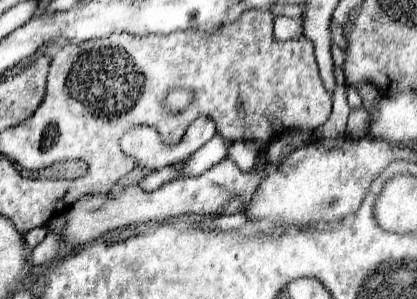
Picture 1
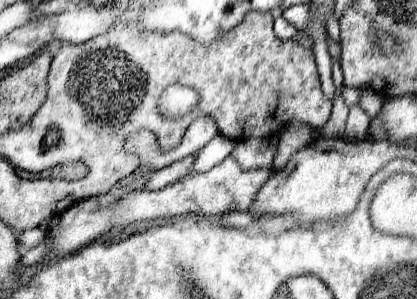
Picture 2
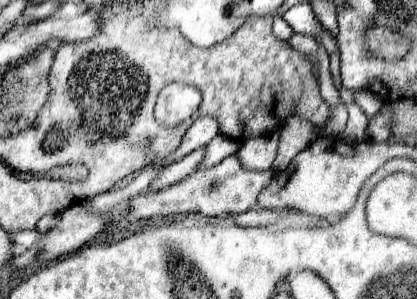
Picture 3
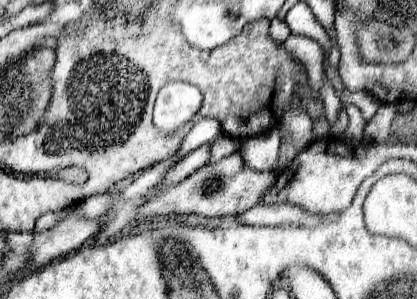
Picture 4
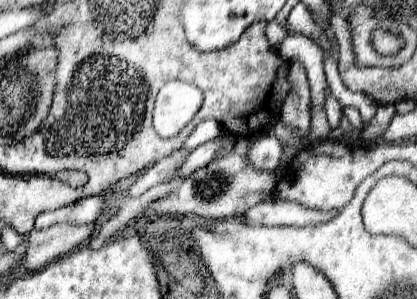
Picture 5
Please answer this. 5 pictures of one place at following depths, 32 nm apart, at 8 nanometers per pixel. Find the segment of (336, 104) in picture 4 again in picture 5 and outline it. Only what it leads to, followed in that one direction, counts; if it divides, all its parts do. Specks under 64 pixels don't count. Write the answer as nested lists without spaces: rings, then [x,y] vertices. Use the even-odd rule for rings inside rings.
[[[328,96],[328,100],[326,100],[326,114],[328,114],[330,128],[336,128],[342,118],[342,106],[338,104],[338,100],[334,96]]]

